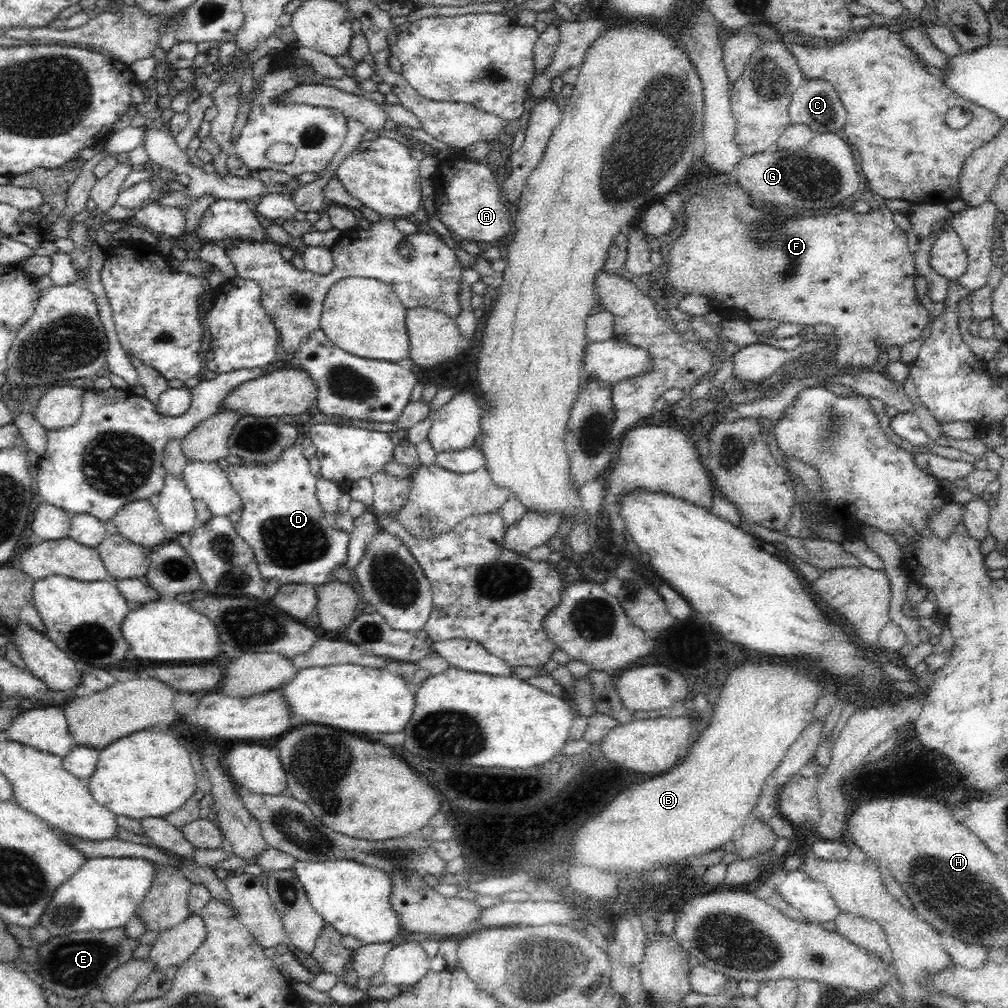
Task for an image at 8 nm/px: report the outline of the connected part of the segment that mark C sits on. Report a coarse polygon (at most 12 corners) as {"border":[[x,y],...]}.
{"border":[[805,82],[788,108],[813,136],[844,136],[847,113],[832,86]]}

